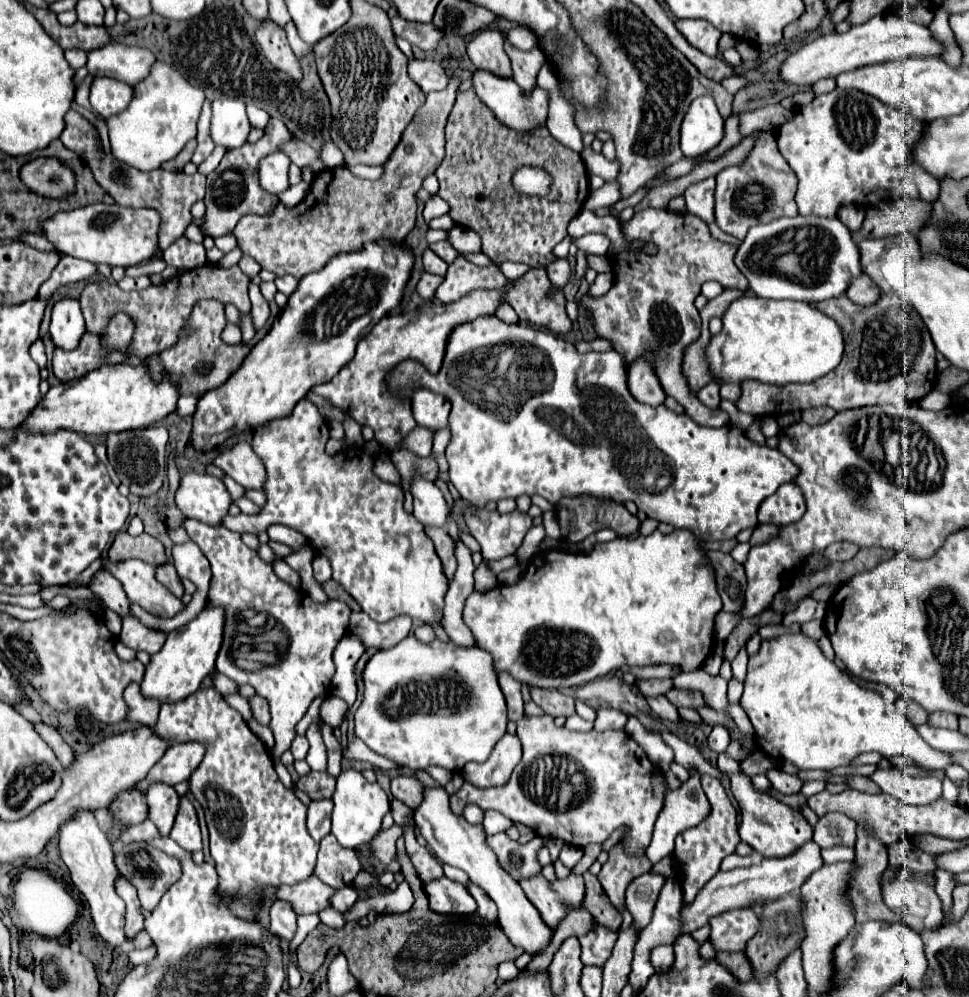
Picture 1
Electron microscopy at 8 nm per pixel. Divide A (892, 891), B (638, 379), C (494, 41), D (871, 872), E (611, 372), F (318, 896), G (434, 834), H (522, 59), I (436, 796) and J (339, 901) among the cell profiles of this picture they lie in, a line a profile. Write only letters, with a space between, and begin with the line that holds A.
A
B
C
D
E
F
G I
H
J

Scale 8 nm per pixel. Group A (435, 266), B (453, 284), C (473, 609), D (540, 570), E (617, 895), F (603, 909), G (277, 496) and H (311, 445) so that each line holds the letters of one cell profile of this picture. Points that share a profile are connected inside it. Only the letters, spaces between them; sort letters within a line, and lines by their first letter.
A
B
C D
E
F
G H

